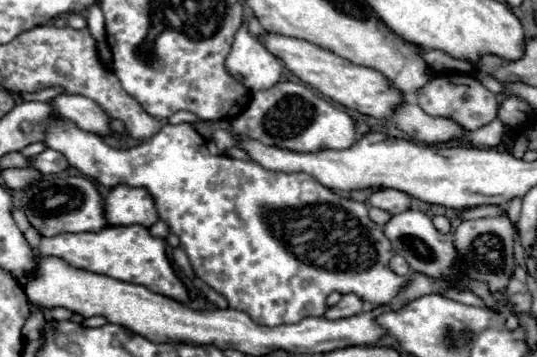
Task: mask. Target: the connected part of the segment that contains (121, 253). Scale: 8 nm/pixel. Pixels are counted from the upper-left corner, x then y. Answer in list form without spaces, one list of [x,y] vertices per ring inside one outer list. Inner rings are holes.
[[[107,225],[99,233],[77,233],[77,235],[55,235],[43,237],[39,243],[41,255],[55,255],[65,259],[69,265],[93,273],[103,273],[107,277],[137,283],[149,287],[153,293],[161,293],[171,297],[179,303],[189,303],[189,291],[185,283],[173,271],[169,259],[165,257],[165,241],[161,237],[153,237],[147,227],[141,225],[127,225],[127,227],[113,227]]]

